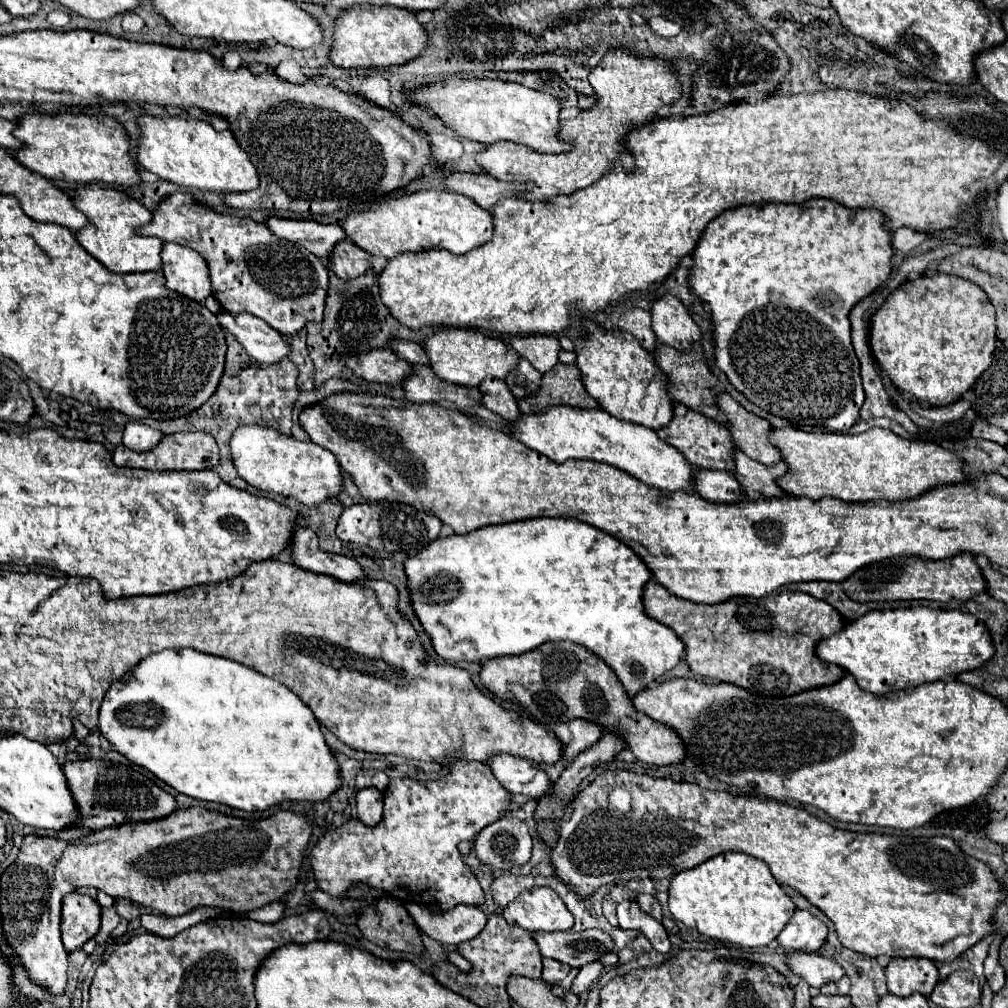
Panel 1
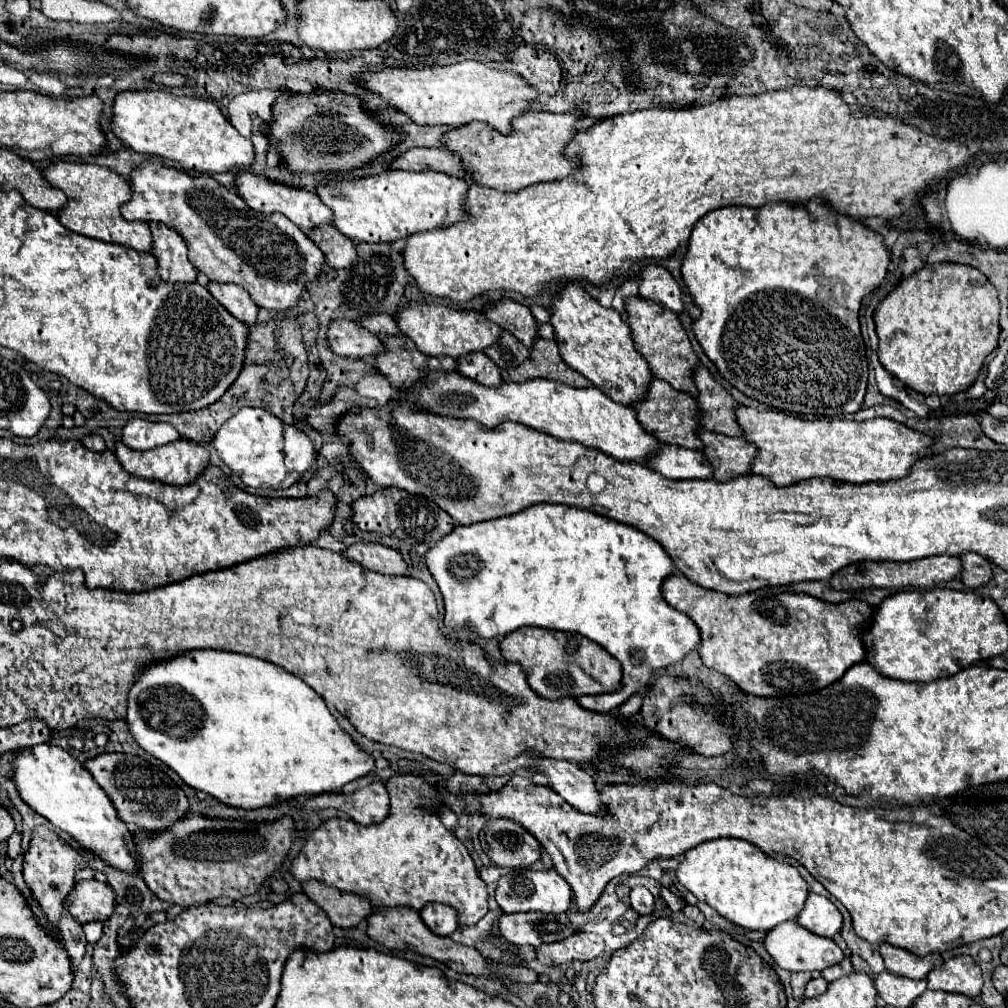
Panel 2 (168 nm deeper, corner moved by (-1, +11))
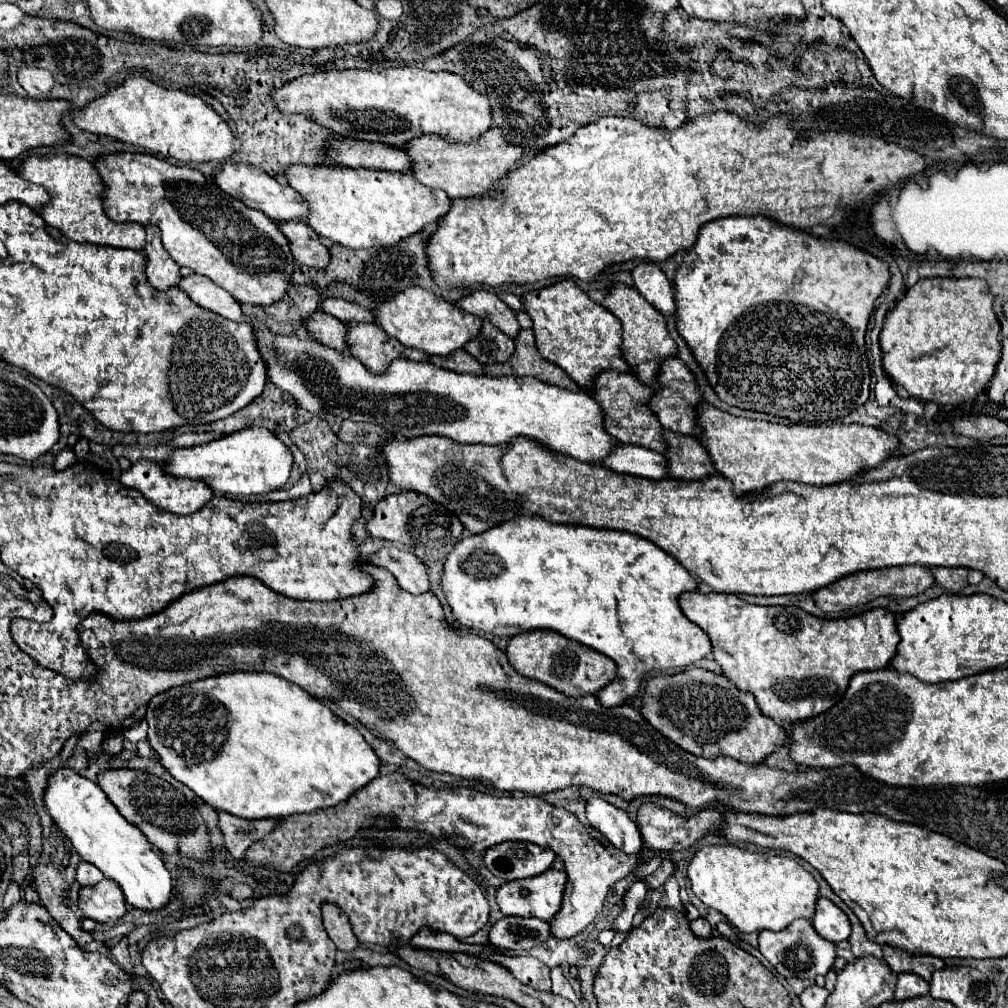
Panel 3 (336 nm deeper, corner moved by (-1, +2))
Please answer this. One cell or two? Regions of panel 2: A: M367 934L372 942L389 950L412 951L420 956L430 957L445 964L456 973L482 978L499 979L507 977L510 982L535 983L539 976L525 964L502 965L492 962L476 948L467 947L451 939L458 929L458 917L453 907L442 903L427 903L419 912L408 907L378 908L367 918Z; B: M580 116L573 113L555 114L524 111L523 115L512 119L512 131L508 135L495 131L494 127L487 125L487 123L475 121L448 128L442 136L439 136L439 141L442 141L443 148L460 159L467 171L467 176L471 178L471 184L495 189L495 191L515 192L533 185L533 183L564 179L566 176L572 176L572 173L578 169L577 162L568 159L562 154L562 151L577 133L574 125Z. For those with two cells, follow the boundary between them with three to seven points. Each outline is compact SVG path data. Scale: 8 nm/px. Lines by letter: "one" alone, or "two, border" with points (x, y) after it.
A: two, border (419, 912), (421, 920), (434, 933), (439, 936), (450, 936)
B: one

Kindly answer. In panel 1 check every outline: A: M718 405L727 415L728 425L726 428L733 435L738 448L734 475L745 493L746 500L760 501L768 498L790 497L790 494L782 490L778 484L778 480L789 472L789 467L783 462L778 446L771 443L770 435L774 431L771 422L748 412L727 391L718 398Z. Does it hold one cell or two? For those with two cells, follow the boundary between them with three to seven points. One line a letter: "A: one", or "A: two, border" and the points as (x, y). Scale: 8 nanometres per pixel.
A: two, border (738, 451), (744, 452), (766, 465), (782, 461)

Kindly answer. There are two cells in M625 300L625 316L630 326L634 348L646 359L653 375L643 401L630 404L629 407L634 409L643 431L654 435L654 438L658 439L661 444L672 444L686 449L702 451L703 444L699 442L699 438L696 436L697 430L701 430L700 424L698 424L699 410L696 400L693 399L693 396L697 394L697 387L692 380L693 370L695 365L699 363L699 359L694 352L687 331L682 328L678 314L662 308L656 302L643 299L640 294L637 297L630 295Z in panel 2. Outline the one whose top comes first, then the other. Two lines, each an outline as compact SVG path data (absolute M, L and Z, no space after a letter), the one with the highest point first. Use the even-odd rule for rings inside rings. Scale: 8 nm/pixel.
M640 294L637 297L630 295L625 300L625 316L630 326L634 348L648 362L653 377L670 383L675 391L695 396L697 387L692 380L692 374L699 359L694 352L687 331L682 328L678 314L662 308L649 299L643 299Z
M653 377L649 387L647 387L643 401L630 404L629 407L634 409L643 431L654 435L654 438L658 439L661 444L672 444L686 449L702 451L703 444L699 442L699 438L696 436L697 430L701 430L700 424L698 424L699 410L693 396L685 392L675 391L670 383Z

